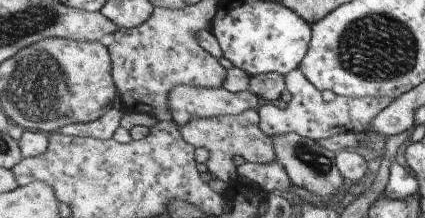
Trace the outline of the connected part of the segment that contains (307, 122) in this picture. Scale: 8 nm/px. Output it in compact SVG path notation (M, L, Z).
M297 68L284 75L285 89L290 92L291 98L285 107L271 105L263 101L258 107L258 128L266 136L280 136L281 134L297 134L309 140L325 139L332 135L356 134L361 147L373 149L383 156L385 152L385 135L370 134L368 126L371 120L395 98L348 98L335 96L332 101L321 100L321 92L311 85Z

